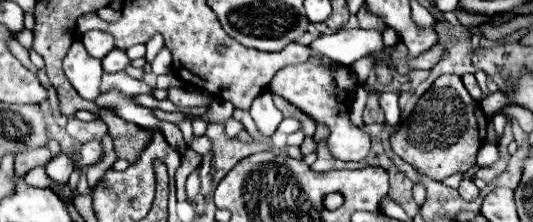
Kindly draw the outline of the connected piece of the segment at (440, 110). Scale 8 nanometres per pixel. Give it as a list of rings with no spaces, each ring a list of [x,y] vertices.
[[[442,75],[438,77],[432,87],[418,99],[414,111],[408,115],[406,121],[402,121],[398,125],[398,129],[390,135],[390,145],[392,145],[392,151],[404,159],[406,163],[410,163],[414,169],[418,169],[422,175],[430,177],[430,179],[444,179],[444,177],[450,177],[450,175],[456,175],[456,173],[464,173],[468,171],[470,167],[476,165],[476,153],[480,149],[480,145],[484,143],[484,135],[486,135],[486,127],[488,127],[488,119],[486,119],[486,113],[482,111],[480,103],[476,103],[462,79],[458,75]]]

